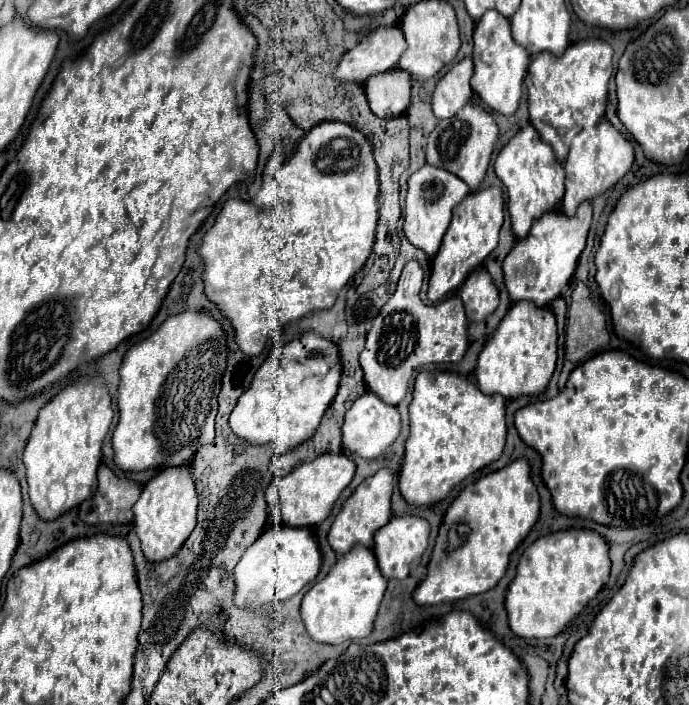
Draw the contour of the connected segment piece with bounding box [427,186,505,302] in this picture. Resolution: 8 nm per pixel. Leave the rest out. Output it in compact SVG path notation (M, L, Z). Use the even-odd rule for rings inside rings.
M497 186L471 192L461 204L457 204L457 208L453 208L451 224L443 236L443 244L435 254L433 266L431 266L431 280L427 290L427 296L431 302L437 302L447 292L459 288L465 282L465 278L475 268L479 268L485 262L485 258L497 248L503 216L505 216L503 194L501 194L501 188Z

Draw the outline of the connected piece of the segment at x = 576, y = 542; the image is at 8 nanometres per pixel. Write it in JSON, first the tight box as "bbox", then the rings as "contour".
{"bbox":[505,528,611,638],"contour":[[[569,528],[535,540],[519,558],[517,576],[509,584],[505,596],[511,630],[523,638],[561,634],[609,580],[611,562],[607,550],[605,538],[587,528]]]}

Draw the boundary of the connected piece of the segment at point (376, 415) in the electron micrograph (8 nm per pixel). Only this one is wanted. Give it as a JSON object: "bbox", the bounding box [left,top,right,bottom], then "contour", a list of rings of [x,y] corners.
{"bbox":[341,392,399,458],"contour":[[[365,392],[365,396],[357,398],[353,406],[345,414],[345,422],[341,426],[343,430],[343,448],[355,456],[363,458],[377,458],[381,456],[399,436],[399,412],[395,406],[385,404],[377,394]]]}

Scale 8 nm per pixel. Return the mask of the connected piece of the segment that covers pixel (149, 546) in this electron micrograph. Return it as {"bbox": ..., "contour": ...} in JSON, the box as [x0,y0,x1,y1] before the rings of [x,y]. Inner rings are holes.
{"bbox":[133,466,197,562],"contour":[[[183,466],[165,468],[157,476],[153,476],[145,484],[139,500],[135,502],[133,514],[135,514],[133,518],[135,532],[141,540],[141,550],[145,558],[149,562],[163,562],[171,558],[195,528],[197,492],[195,492],[191,468],[183,468]]]}

